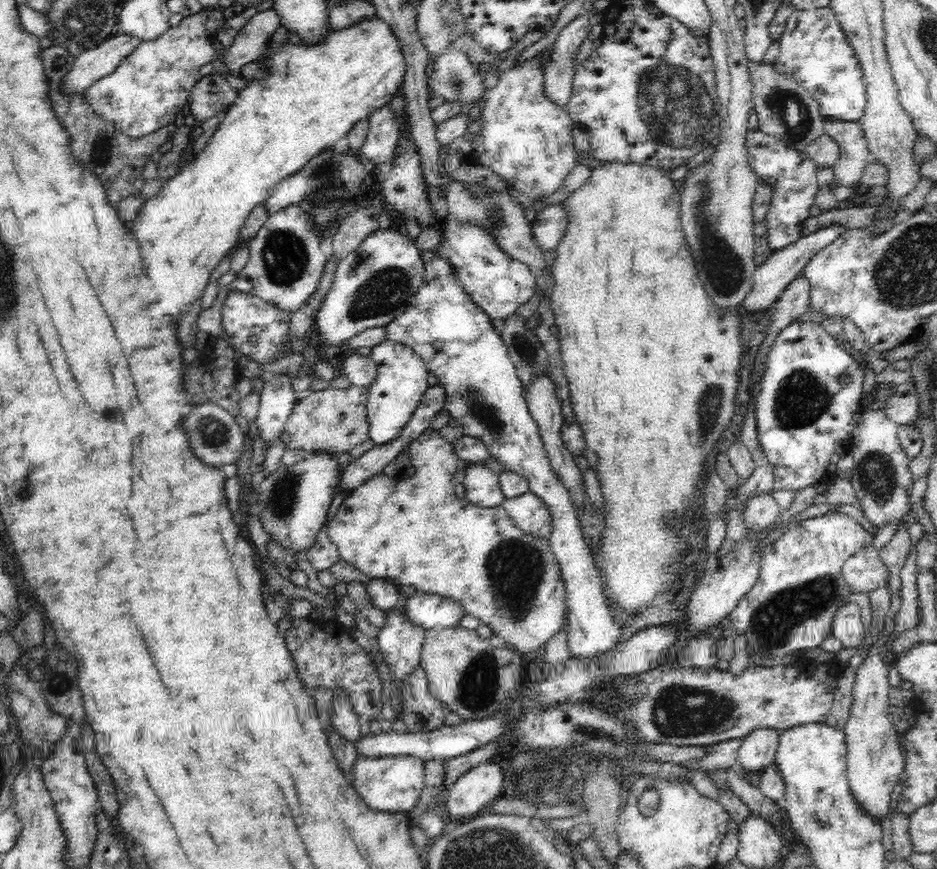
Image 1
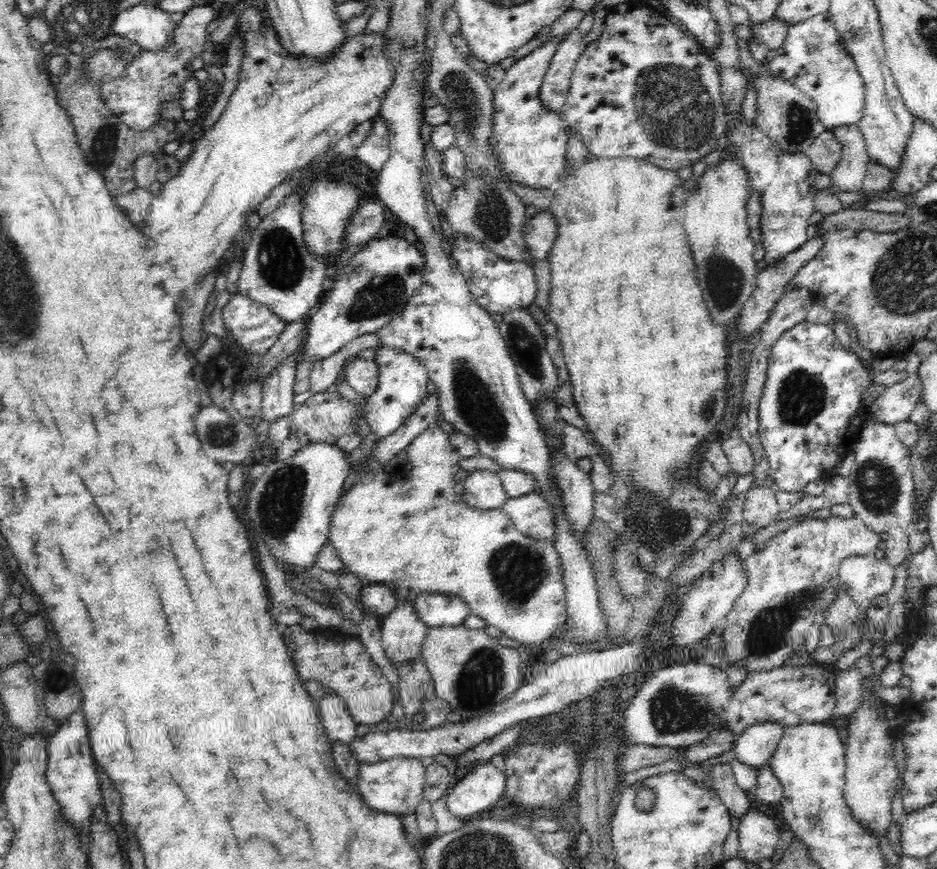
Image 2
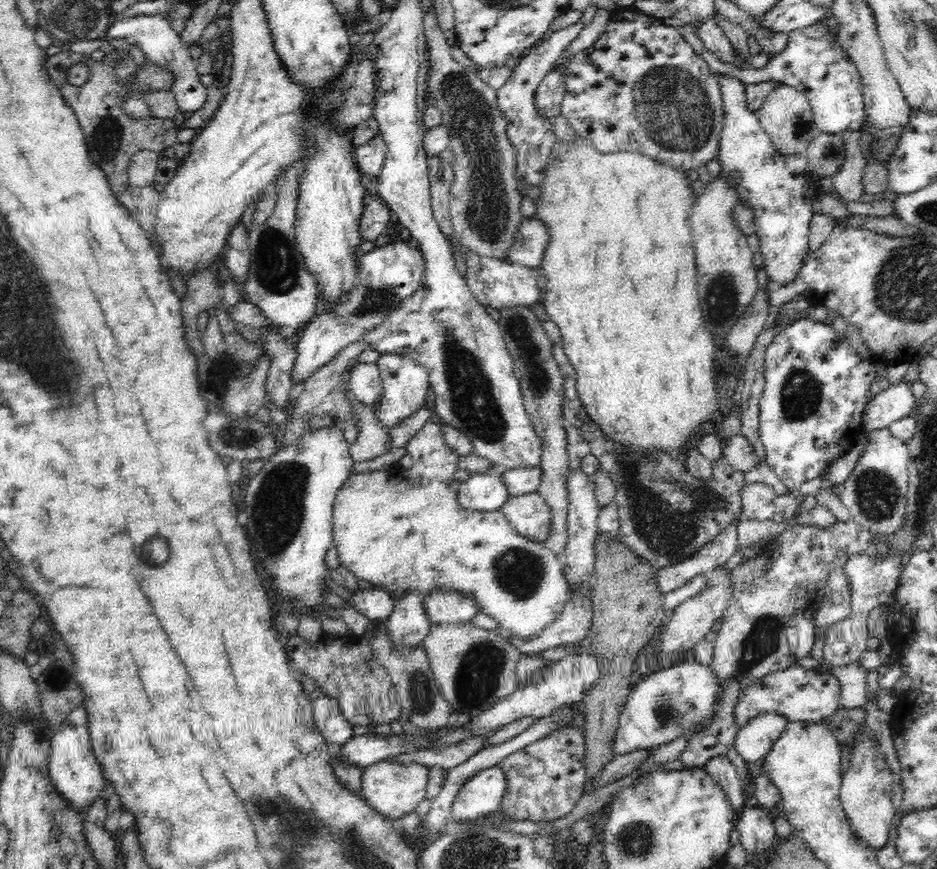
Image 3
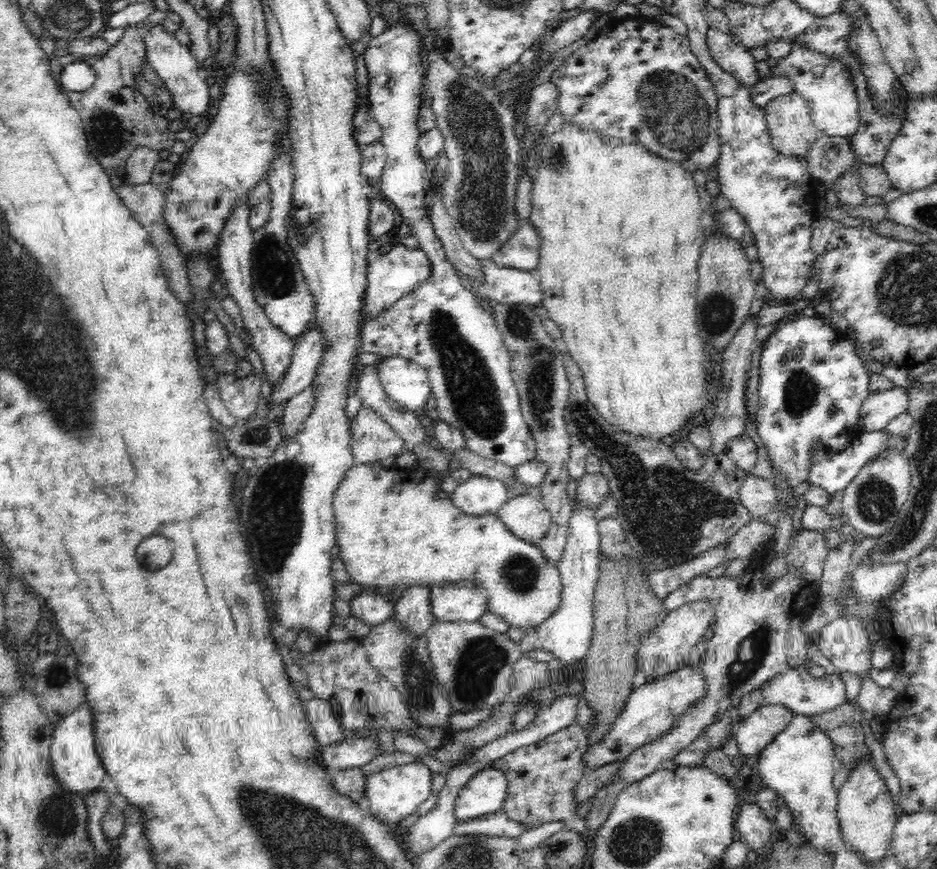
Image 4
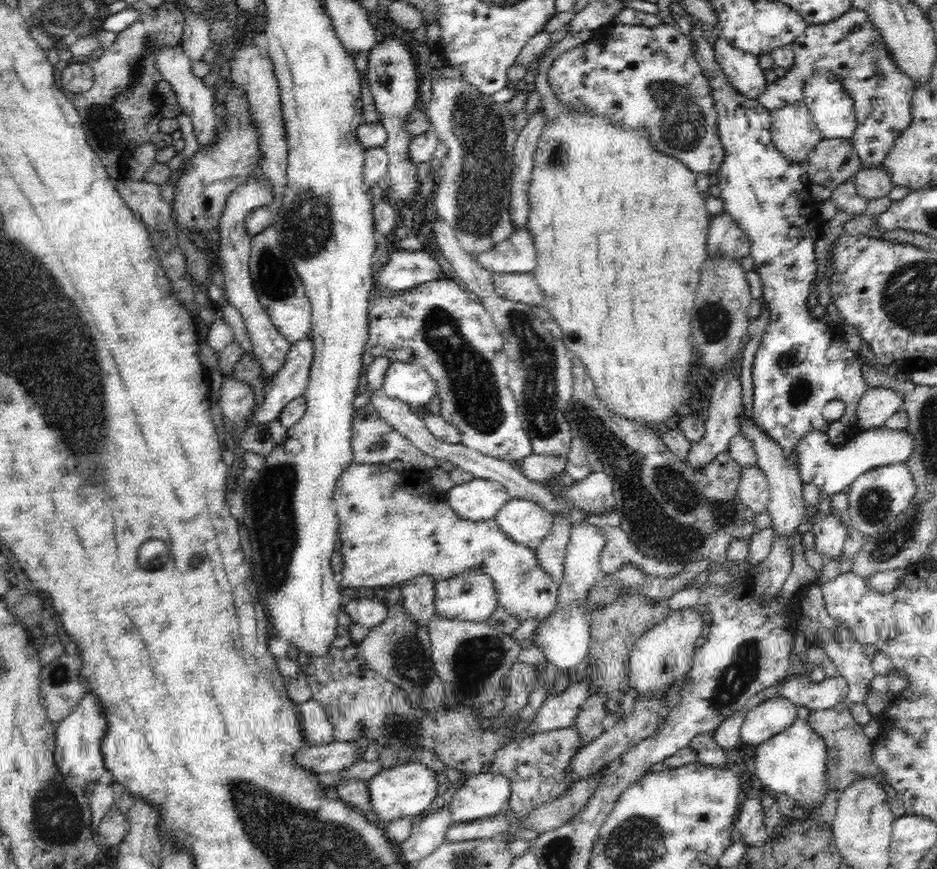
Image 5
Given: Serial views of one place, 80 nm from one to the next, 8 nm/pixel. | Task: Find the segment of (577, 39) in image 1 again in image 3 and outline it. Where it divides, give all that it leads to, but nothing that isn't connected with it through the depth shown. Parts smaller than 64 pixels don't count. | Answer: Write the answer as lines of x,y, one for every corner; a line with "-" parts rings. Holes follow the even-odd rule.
566,63
550,69
536,88
534,100
538,113
543,118
552,119
561,114
561,105
566,94
564,68
566,68

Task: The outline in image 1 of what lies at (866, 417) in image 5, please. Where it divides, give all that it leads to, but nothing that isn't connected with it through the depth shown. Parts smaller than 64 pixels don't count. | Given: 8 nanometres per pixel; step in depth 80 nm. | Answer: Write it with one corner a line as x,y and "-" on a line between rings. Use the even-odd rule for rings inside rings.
914,382
897,386
895,394
886,400
886,408
884,413
888,415
888,419
897,425
910,424
917,417
919,410
918,390

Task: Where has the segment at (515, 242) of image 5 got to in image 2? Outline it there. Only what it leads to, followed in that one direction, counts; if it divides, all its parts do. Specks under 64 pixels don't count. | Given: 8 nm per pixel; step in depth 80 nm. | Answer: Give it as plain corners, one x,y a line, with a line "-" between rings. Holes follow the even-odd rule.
548,209
540,210
532,218
527,219
524,235
532,264
547,259
554,247
557,234
556,217

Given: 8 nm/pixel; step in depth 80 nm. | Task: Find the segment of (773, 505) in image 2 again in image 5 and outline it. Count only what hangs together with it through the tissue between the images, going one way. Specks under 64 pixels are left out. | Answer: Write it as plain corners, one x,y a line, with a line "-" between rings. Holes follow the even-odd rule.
758,466
742,468
737,488
738,498
755,514
766,513
770,493
768,493
768,479
765,472

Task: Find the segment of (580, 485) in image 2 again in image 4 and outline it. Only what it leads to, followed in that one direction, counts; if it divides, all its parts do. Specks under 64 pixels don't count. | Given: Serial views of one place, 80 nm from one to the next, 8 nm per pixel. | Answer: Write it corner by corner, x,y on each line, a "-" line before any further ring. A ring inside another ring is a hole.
577,501
568,523
569,535
567,543
561,559
556,564
563,585
561,604
548,621
545,621
540,627
531,629
521,638
519,646
522,652
527,653
538,649
545,650
551,652
556,659
566,663
566,665
580,662
586,657
593,634
593,597
600,574
601,559
601,534
597,527
599,521
594,514
596,514
594,509
588,509
584,503

